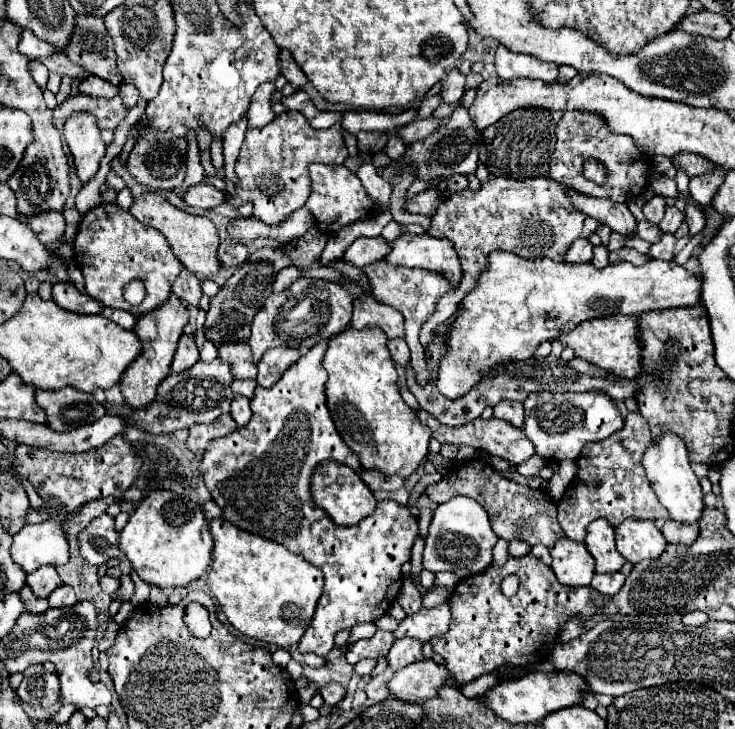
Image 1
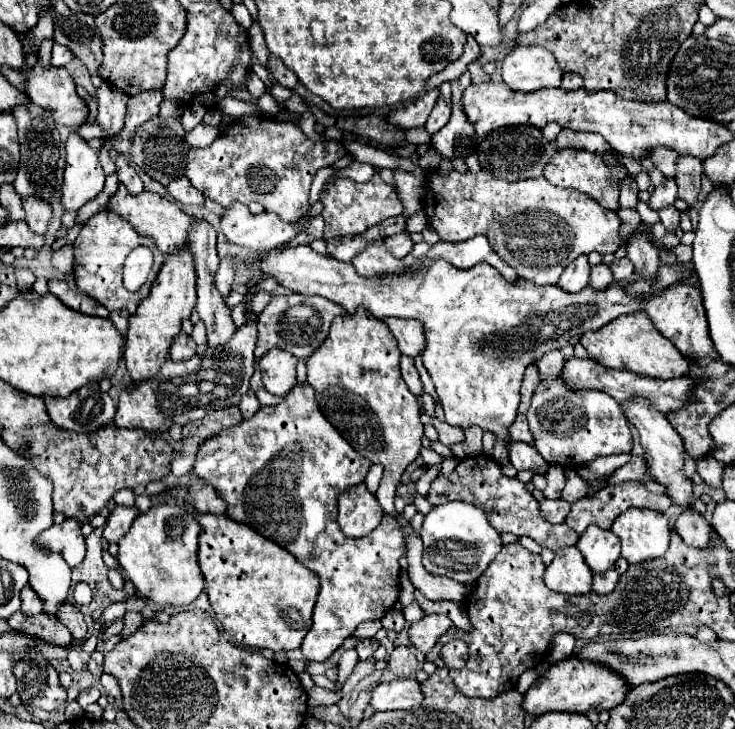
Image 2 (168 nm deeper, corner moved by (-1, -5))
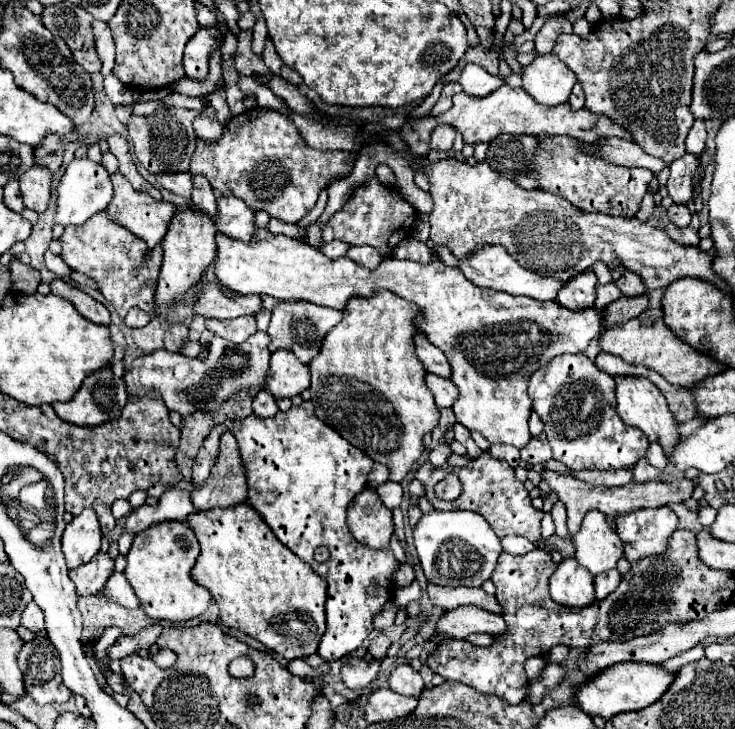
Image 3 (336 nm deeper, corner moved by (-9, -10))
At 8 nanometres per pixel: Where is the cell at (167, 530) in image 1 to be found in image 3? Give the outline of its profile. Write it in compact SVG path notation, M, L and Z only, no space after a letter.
M170 520L160 522L144 532L136 534L132 548L126 556L128 566L124 570L128 582L132 584L136 596L144 612L156 620L170 620L170 622L186 622L198 618L210 604L210 592L192 580L192 566L196 564L200 554L200 544L186 522Z

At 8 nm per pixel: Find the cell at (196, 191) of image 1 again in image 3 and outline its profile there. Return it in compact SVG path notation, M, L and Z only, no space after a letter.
M180 172L180 174L168 174L168 176L156 176L158 184L162 188L166 188L172 194L178 194L186 200L190 200L192 194L192 176L188 172Z

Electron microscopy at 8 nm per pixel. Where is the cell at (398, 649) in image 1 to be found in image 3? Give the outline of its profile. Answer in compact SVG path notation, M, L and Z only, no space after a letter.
M400 664L390 674L390 688L400 694L418 698L424 688L424 680L422 680L420 672L416 672L410 664Z

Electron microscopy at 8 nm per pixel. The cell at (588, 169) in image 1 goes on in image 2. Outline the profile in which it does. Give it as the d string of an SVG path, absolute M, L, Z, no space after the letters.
M568 147L568 149L556 151L554 157L544 165L544 177L552 185L566 187L566 189L576 189L580 193L586 193L588 197L592 197L604 209L614 209L614 211L620 209L620 203L618 203L620 185L622 185L622 181L627 175L627 169L610 171L600 155L594 155L594 153L586 151L586 149L576 149L576 147Z

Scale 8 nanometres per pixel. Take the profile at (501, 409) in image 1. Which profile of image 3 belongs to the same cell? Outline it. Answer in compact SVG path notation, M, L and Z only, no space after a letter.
M544 432L540 436L536 436L536 438L530 438L530 442L520 450L520 456L528 464L542 464L542 462L550 460L552 450L550 450L550 444L548 444Z

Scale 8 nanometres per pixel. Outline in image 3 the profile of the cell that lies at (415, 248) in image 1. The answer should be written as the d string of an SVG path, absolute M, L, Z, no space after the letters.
M486 244L482 248L478 248L476 252L472 252L470 256L458 260L458 268L464 272L464 276L468 280L472 280L478 286L484 288L494 288L500 292L508 292L514 296L528 296L534 300L554 300L556 292L562 288L562 284L558 280L546 278L546 276L538 276L526 268L522 268L512 256L508 256L508 252L504 252L502 246L496 244Z

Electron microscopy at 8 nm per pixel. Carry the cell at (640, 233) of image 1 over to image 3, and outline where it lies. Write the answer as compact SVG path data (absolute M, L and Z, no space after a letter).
M668 224L664 228L664 232L668 236L672 236L672 240L680 246L696 246L700 242L700 236L688 226L688 228L674 228L674 224Z

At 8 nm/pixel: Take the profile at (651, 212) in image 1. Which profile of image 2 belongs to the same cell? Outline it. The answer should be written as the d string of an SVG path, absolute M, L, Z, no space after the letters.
M664 177L662 185L658 185L658 187L654 189L654 193L650 195L648 205L658 211L658 209L662 209L662 207L672 205L676 199L678 199L678 193L676 193L676 181L674 181L674 177Z

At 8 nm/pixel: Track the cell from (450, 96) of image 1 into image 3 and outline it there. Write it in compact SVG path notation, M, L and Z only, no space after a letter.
M440 124L434 128L432 132L432 140L430 140L430 148L432 150L450 150L452 142L454 142L454 126L450 124Z

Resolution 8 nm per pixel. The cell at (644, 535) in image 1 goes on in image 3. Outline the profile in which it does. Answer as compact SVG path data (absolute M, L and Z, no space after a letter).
M670 506L640 508L620 514L616 524L616 532L624 542L624 556L630 562L638 562L646 556L658 556L668 548L668 538L678 530L678 516Z

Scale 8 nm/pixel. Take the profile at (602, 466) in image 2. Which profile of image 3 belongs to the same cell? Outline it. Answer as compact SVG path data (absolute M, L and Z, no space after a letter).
M640 458L640 460L634 464L632 474L634 474L634 480L636 480L636 482L658 480L658 472L656 472L656 468L654 468L646 458Z

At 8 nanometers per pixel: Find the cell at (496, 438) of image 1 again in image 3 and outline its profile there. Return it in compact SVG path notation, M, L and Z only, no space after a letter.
M542 470L540 472L542 480L548 482L548 486L558 494L558 498L566 504L566 510L568 510L568 538L560 538L560 536L552 536L548 542L540 540L536 544L536 548L540 550L546 550L546 552L560 552L562 558L570 558L574 556L574 542L572 542L572 536L576 534L576 530L580 530L580 524L582 524L582 518L586 512L590 510L600 510L604 514L624 514L624 512L632 512L632 510L638 510L638 508L658 508L658 506L664 506L664 504L672 504L672 502L684 502L686 498L690 498L692 494L692 488L694 488L694 482L688 480L688 478L680 478L676 482L670 482L670 484L664 484L664 482L630 482L626 486L616 486L616 488L606 488L606 486L592 486L592 484L586 484L586 482L580 482L576 480L574 476L562 476L558 472L552 472L552 470Z

